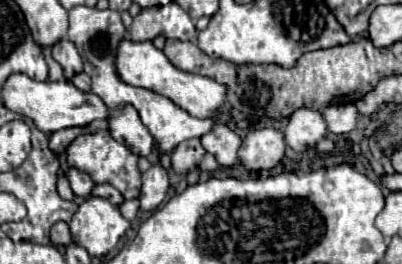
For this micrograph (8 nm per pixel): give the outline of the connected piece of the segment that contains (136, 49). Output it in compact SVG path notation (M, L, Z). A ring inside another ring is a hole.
M123 40L119 44L119 50L117 50L117 74L121 76L123 82L127 82L131 86L141 86L141 88L153 90L153 92L173 100L177 106L181 106L183 110L187 110L195 118L215 118L217 110L225 104L225 98L227 98L225 84L219 84L211 78L183 72L183 70L175 68L167 60L163 50L157 50L153 46L153 42Z

